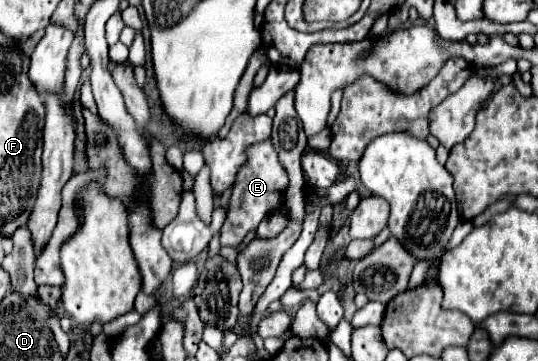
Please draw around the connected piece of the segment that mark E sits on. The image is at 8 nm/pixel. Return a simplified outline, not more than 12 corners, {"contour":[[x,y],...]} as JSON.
{"contour":[[271,141],[249,147],[221,245],[243,237],[285,201],[289,177]]}

